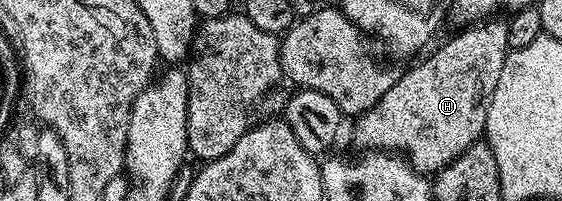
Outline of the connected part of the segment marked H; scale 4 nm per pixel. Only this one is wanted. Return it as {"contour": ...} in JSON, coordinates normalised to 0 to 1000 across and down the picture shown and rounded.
{"contour":[[[877,90],[868,109],[851,109],[840,129],[827,129],[819,144],[815,179],[806,179],[779,259],[765,269],[758,299],[744,294],[730,358],[721,358],[705,383],[696,428],[696,448],[689,448],[689,468],[681,488],[674,488],[674,507],[667,527],[660,527],[660,547],[642,562],[626,602],[628,617],[628,697],[637,716],[642,746],[705,746],[712,771],[726,796],[731,831],[740,856],[751,866],[776,866],[785,841],[794,836],[810,786],[817,786],[817,766],[824,766],[840,716],[851,711],[861,682],[863,612],[867,607],[867,527],[874,527],[874,468],[881,468],[881,428],[888,428],[888,368],[895,368],[895,308],[899,284],[906,274],[909,244],[906,229],[906,124],[897,95]]]}

